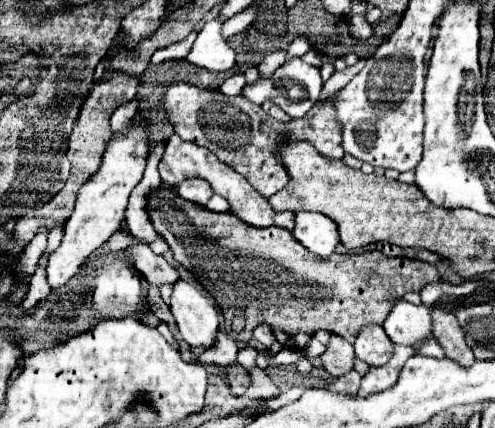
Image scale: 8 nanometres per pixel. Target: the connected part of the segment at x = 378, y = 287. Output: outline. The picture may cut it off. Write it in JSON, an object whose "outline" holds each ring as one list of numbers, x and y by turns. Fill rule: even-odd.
{"outline":[[160,186,148,194,148,216,156,232,168,242,174,260,180,262,186,270,190,270,200,284,210,292,216,304,224,310,226,316,226,332,230,338,240,342,250,342,254,326,260,322,270,324,272,330,280,328,286,334,294,336,298,332,314,334,316,330,334,332,348,342,354,342,358,328,366,324,382,324,384,316,388,314,388,290,392,296,402,296,410,290,420,292,424,284,438,280,438,270,434,264,410,258,392,258,380,250,362,252,362,254,332,254,330,258,312,256,288,230,270,226,270,228,256,228,248,226,242,220,236,220,230,212,212,212,200,204,188,202,178,196,178,192,170,186],[376,270,376,276,366,280,366,272],[232,316,246,316,246,326,242,332,230,330]]}

